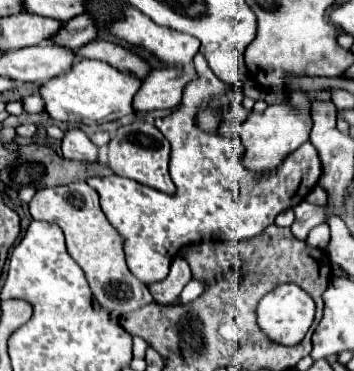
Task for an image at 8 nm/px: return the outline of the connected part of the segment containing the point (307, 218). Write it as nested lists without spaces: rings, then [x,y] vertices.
[[[303,200],[293,210],[295,210],[295,222],[291,226],[291,232],[297,240],[306,241],[311,228],[325,222],[325,208],[323,206],[313,206]]]

